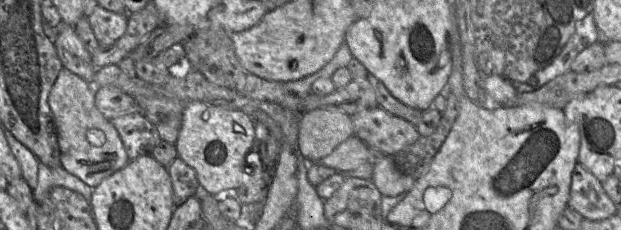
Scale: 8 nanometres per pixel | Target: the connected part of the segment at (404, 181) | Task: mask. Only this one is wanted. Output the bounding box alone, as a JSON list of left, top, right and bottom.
[371,155,416,197]

